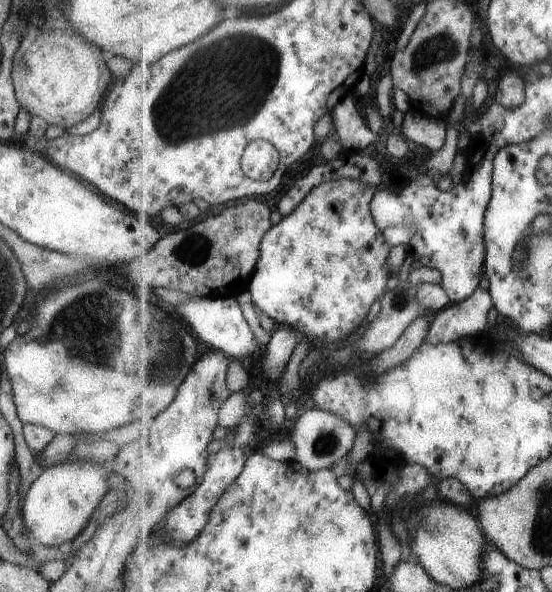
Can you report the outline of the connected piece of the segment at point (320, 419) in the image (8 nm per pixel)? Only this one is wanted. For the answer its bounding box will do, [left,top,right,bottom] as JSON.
[288,408,357,472]

